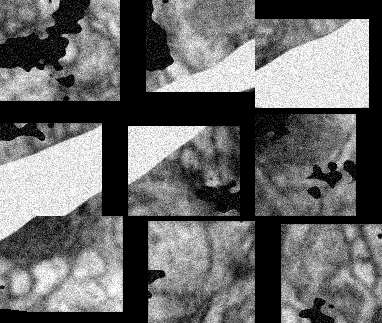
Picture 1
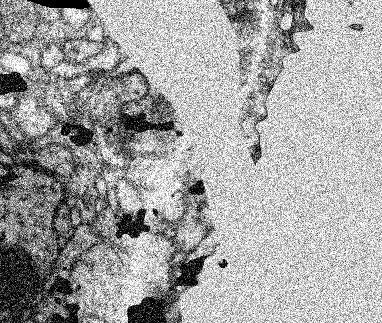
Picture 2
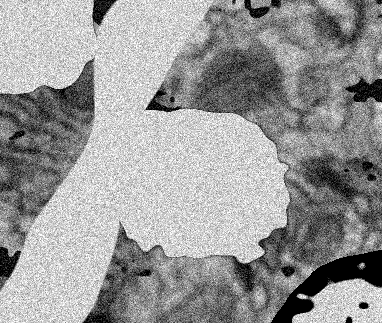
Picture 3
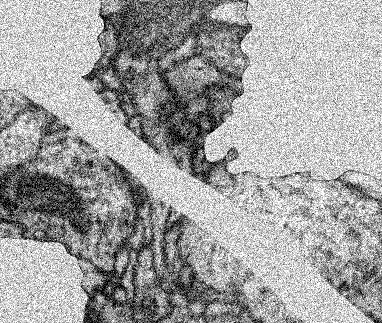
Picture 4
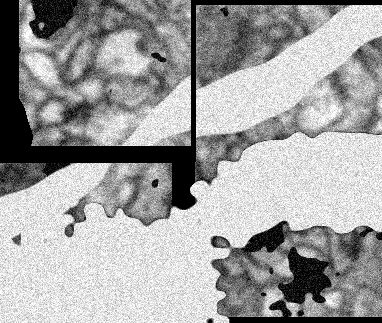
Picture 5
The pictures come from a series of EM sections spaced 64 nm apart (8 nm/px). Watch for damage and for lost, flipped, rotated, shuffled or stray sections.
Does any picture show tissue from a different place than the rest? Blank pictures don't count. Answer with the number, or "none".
4

